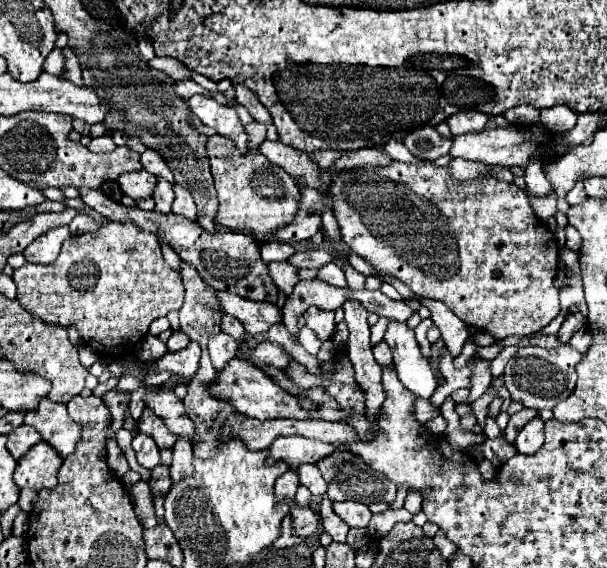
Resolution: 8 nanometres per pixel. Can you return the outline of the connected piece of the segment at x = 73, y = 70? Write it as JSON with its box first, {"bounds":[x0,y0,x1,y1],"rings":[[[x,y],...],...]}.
{"bounds":[64,48,84,84],"rings":[[[64,48],[64,58],[66,58],[66,76],[68,80],[72,80],[74,84],[84,84],[82,82],[82,72],[80,72],[80,64],[78,64],[78,58],[74,56],[74,52],[70,48]]]}

